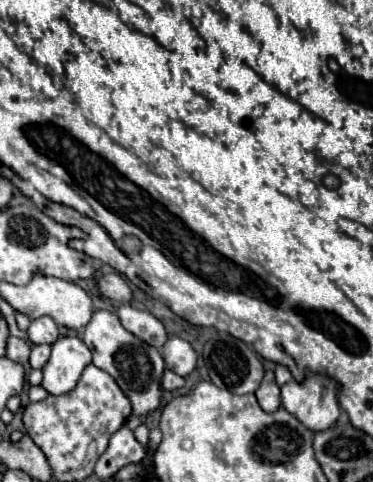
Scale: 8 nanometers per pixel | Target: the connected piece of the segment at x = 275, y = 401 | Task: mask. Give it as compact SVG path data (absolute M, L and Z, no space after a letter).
M266 371L262 385L256 389L256 399L264 411L276 411L280 407L280 387L276 385L272 371Z

